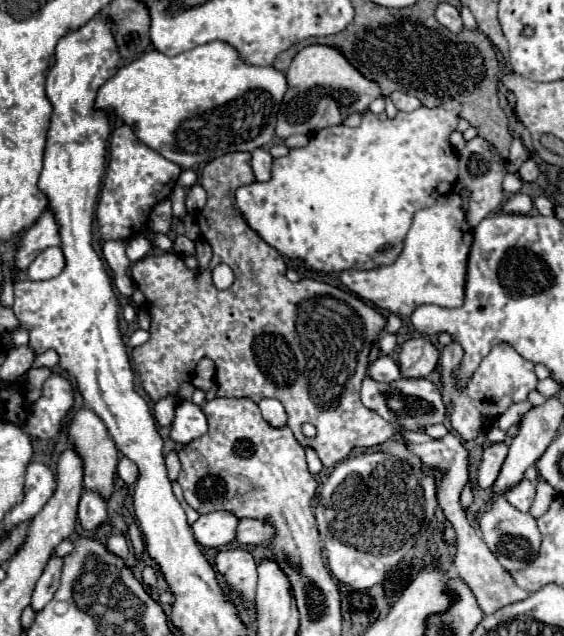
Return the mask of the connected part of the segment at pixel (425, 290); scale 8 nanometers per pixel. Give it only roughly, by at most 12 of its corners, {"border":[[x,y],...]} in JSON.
{"border":[[447,193],[413,217],[393,265],[341,283],[379,309],[461,307],[471,227]]}

